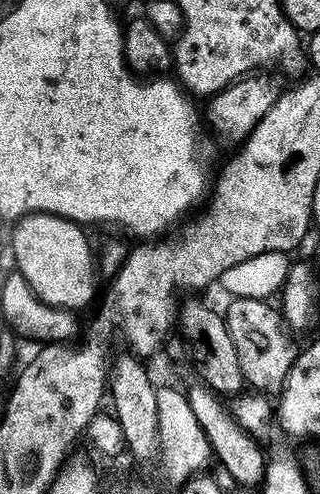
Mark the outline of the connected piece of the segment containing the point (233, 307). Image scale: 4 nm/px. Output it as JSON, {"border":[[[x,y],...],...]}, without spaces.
{"border":[[[230,298],[228,302],[229,308],[224,309],[223,316],[238,351],[246,384],[257,393],[280,392],[298,353],[298,348],[293,347],[294,336],[287,330],[280,310],[264,299]]]}

